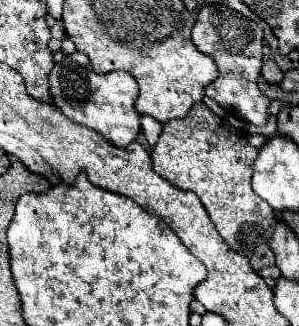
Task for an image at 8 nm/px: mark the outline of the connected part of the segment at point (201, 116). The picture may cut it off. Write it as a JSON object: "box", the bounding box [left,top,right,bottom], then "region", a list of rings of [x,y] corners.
{"box":[151,102,277,270],"region":[[[203,102],[195,104],[185,118],[163,124],[159,142],[151,152],[153,170],[173,186],[195,192],[217,226],[217,232],[231,250],[249,258],[253,270],[275,264],[275,254],[269,246],[269,240],[277,222],[271,206],[251,188],[257,152],[259,150],[249,144],[245,130],[237,130],[225,118],[213,114]]]}

